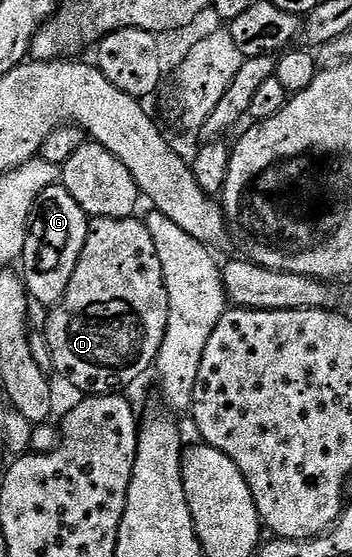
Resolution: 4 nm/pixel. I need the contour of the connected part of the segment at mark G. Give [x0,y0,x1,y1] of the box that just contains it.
[22,185,90,309]

